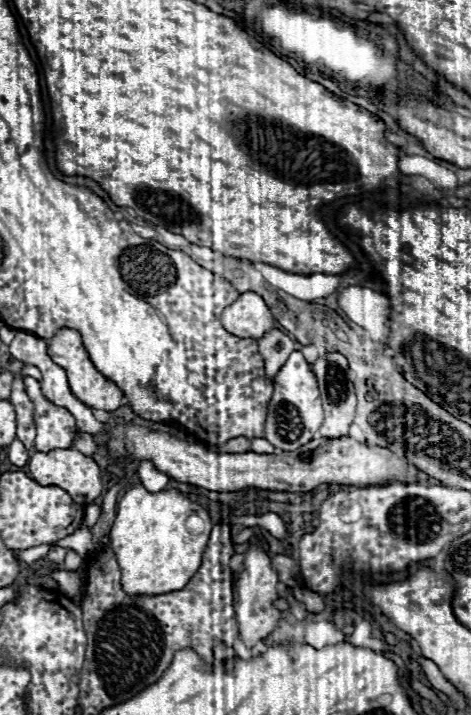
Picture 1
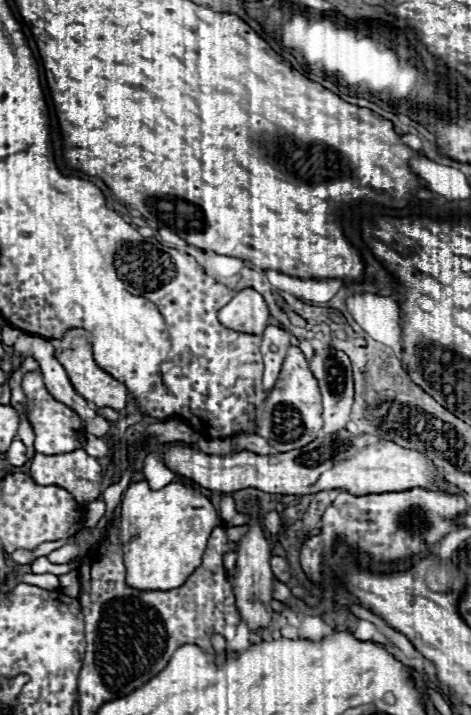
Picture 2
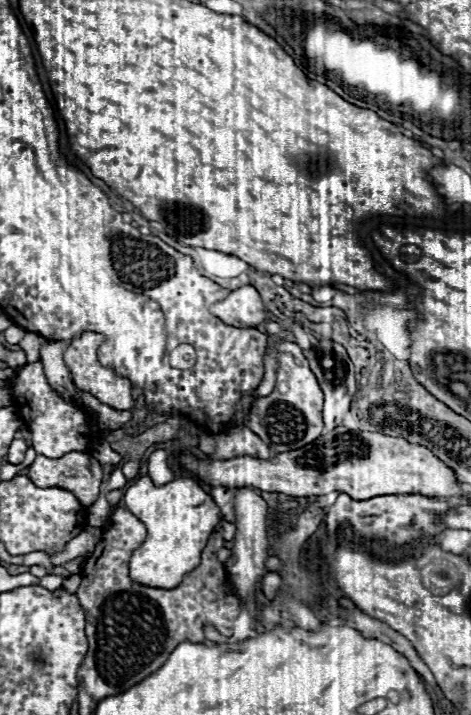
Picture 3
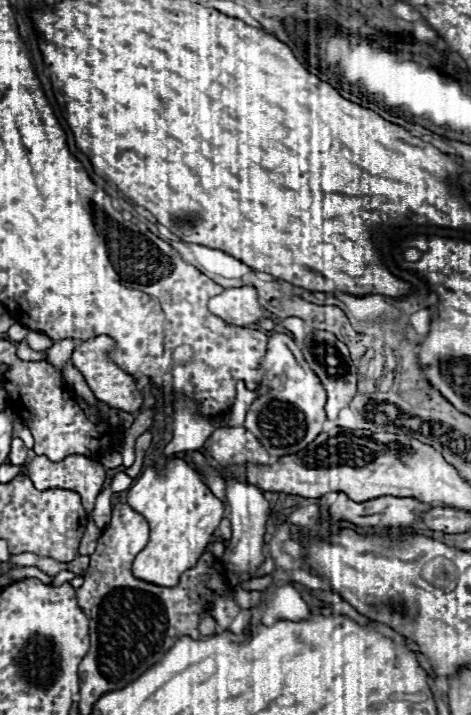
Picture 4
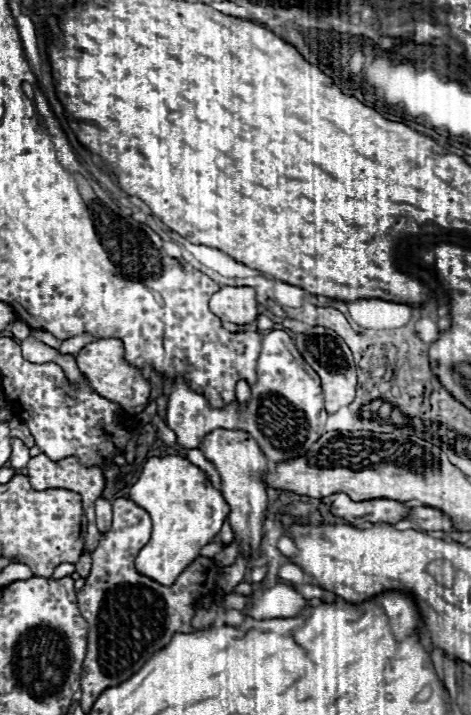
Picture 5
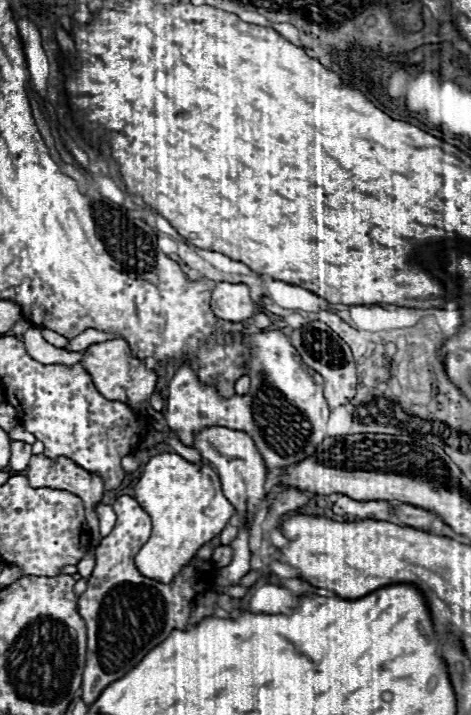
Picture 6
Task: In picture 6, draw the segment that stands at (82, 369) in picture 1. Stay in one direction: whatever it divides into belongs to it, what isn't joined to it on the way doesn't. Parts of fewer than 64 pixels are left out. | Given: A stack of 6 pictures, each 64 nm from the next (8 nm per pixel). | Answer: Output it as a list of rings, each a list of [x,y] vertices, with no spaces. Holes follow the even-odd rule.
[[[114,338],[114,340],[106,340],[106,342],[100,342],[100,344],[88,346],[86,352],[84,352],[82,364],[90,372],[98,392],[104,398],[124,402],[130,408],[140,408],[144,402],[148,402],[154,388],[156,388],[156,380],[158,380],[156,372],[148,370],[142,360],[132,356],[130,346],[124,338]]]

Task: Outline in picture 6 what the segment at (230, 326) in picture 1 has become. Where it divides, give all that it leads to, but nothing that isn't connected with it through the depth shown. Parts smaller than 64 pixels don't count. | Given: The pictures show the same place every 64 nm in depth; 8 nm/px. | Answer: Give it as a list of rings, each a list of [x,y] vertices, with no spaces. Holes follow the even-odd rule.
[[[218,282],[212,290],[212,312],[230,322],[248,320],[254,314],[254,302],[246,284]]]

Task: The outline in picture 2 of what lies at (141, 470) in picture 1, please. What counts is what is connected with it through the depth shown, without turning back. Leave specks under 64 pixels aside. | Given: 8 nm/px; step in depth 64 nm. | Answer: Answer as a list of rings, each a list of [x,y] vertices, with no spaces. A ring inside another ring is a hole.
[[[148,454],[146,456],[146,460],[144,460],[144,476],[146,476],[152,490],[160,490],[160,488],[164,488],[166,484],[170,484],[176,478],[176,474],[170,474],[170,470],[164,466],[160,454]]]

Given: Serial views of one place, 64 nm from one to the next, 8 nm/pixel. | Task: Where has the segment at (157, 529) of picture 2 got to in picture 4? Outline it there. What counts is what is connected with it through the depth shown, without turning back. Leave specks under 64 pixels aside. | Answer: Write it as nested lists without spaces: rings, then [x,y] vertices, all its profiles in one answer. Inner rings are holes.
[[[182,458],[166,460],[162,472],[150,464],[128,488],[128,504],[146,516],[150,524],[150,540],[146,548],[134,558],[132,572],[140,580],[148,580],[166,588],[176,586],[182,572],[198,562],[226,510],[222,500],[218,500],[204,484],[200,472]]]

